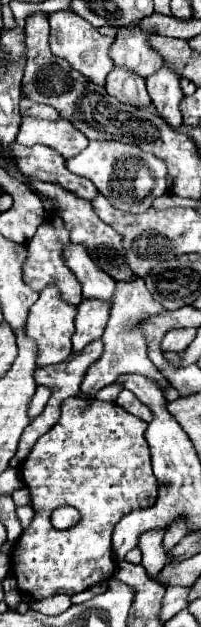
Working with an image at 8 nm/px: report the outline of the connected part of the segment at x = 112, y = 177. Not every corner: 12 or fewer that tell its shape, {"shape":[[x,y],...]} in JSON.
{"shape":[[91,140],[65,166],[119,210],[167,192],[163,162]]}

